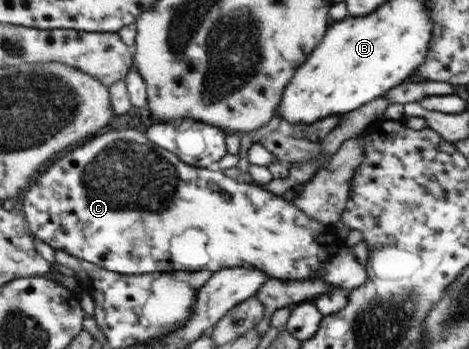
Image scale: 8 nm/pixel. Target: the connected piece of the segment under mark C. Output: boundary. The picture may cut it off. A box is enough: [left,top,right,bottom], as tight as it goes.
[22,128,348,281]

